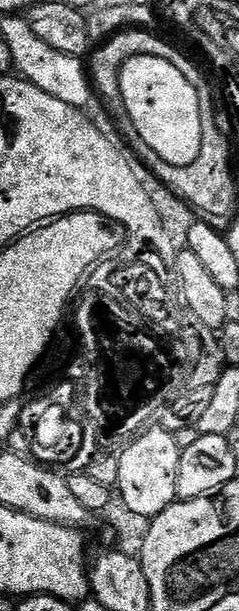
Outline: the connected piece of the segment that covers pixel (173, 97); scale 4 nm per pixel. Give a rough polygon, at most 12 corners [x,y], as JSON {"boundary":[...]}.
{"boundary":[[167,59],[121,68],[140,135],[170,166],[201,157],[201,98]]}

